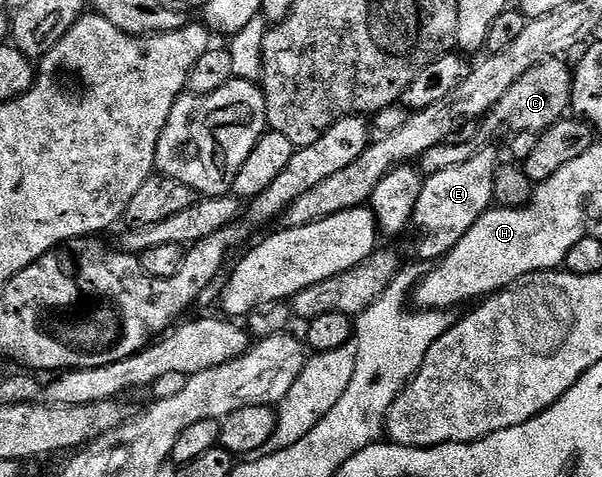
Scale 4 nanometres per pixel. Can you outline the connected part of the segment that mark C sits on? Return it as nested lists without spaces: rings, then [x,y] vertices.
[[[563,58],[543,60],[537,66],[533,66],[513,86],[509,86],[505,96],[501,98],[491,111],[487,113],[481,124],[481,132],[487,136],[495,136],[504,128],[507,134],[516,132],[543,132],[549,126],[553,126],[558,120],[568,115],[571,106],[571,81],[572,69],[567,68],[568,61]]]

